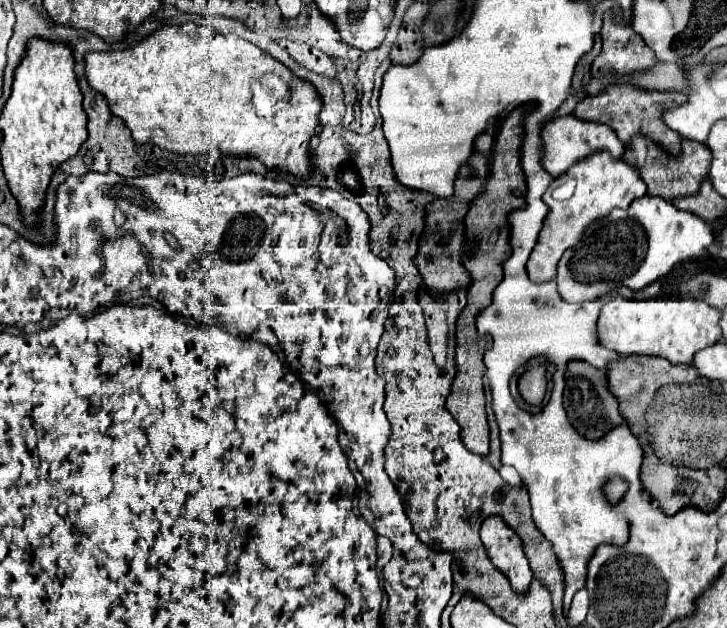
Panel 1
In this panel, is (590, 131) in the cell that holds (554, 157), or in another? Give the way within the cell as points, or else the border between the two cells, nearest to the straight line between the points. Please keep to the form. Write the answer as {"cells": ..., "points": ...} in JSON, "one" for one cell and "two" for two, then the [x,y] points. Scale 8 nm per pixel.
{"cells":"one","points":[[569,147],[574,133]]}

